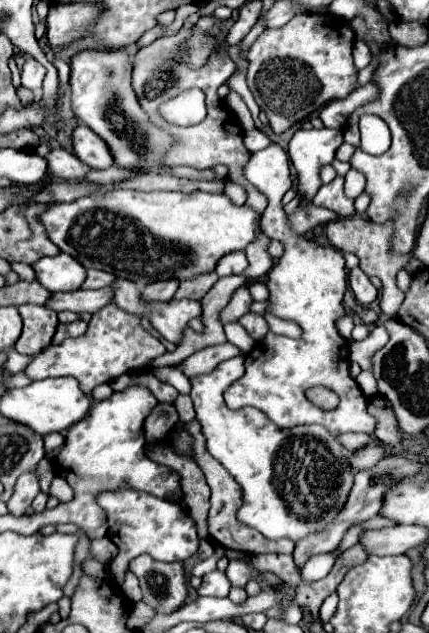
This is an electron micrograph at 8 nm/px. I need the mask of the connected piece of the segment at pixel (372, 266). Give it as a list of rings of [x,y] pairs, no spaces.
[[[349,216],[349,218],[339,218],[335,222],[329,222],[321,228],[321,232],[327,236],[329,244],[335,246],[341,252],[353,252],[359,258],[359,266],[361,270],[365,270],[365,274],[377,276],[383,282],[383,292],[381,292],[381,310],[389,316],[395,318],[397,308],[401,306],[403,300],[403,292],[399,290],[397,282],[395,282],[395,274],[399,272],[397,266],[405,268],[405,264],[413,258],[411,254],[393,254],[391,250],[391,238],[393,238],[393,222],[385,222],[385,224],[375,224],[371,220],[359,218],[359,216]]]

